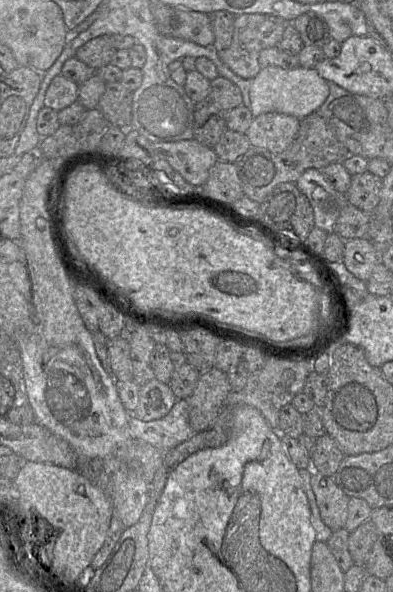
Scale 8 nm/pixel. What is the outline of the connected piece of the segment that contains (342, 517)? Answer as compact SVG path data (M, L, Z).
M314 472L311 486L323 522L332 531L345 528L350 497L337 485L334 477Z

